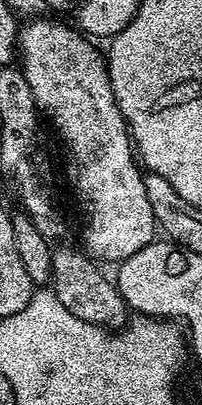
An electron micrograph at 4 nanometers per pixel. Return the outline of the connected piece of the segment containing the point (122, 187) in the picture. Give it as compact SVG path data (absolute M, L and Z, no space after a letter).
M39 17L20 25L17 58L23 61L21 69L33 90L33 100L67 145L67 154L75 169L71 186L79 197L79 210L83 213L82 245L90 257L118 264L156 241L153 208L149 196L145 196L147 179L137 165L127 119L111 87L106 57L101 50L99 54L96 43L74 25Z

